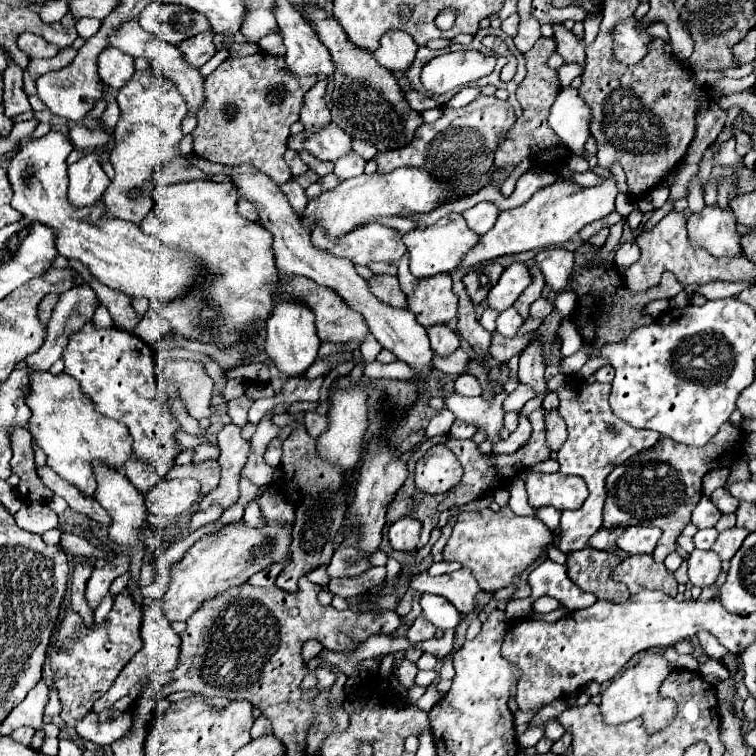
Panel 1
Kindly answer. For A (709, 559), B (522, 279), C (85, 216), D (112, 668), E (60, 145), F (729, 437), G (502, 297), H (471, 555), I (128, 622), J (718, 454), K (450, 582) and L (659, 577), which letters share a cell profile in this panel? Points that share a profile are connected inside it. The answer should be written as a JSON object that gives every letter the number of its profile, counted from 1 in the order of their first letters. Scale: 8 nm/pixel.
{"A":1,"B":2,"C":3,"D":4,"E":3,"F":5,"G":2,"H":6,"I":4,"J":5,"K":7,"L":8}

